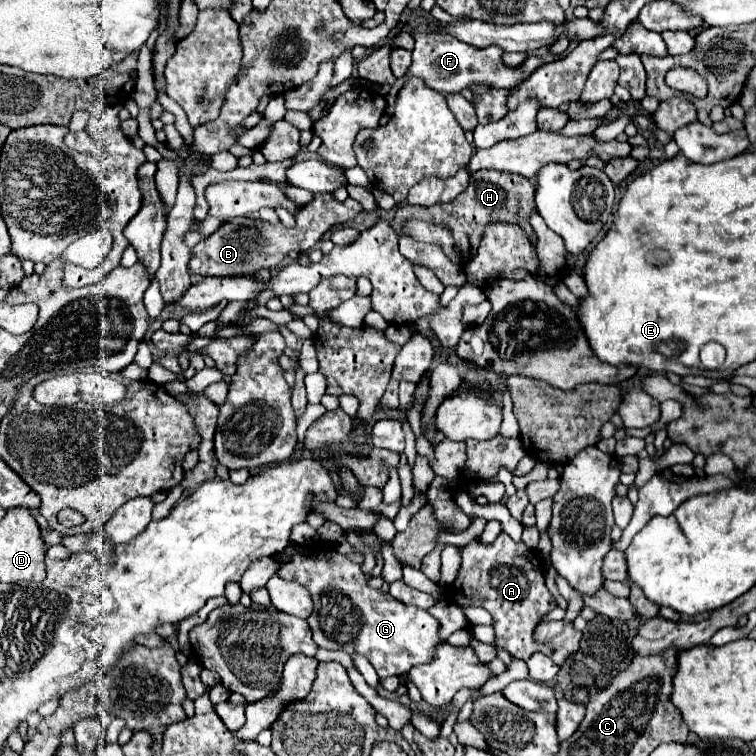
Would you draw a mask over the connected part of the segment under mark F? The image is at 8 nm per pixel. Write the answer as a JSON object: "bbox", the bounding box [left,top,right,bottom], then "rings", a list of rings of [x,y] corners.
{"bbox":[408,35,564,93],"rings":[[[436,35],[414,37],[414,41],[416,41],[414,51],[412,51],[414,63],[408,69],[408,75],[420,77],[430,89],[434,89],[438,93],[462,93],[464,89],[470,89],[470,91],[472,89],[514,89],[526,77],[530,77],[530,73],[534,73],[534,69],[538,69],[538,65],[542,65],[546,61],[557,61],[564,57],[564,55],[552,54],[548,45],[543,47],[544,55],[530,55],[524,63],[510,67],[502,59],[504,49],[500,49],[496,45],[478,49],[474,45],[466,45],[466,43],[454,41],[454,39],[438,41]]]}

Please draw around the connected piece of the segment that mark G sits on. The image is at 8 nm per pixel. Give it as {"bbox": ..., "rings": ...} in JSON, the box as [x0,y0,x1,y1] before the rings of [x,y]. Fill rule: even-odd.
{"bbox":[272,543,438,677],"rings":[[[294,543],[284,551],[272,555],[278,563],[276,575],[286,581],[304,585],[314,601],[314,611],[308,617],[308,625],[314,643],[322,649],[344,651],[350,657],[364,655],[378,677],[404,675],[410,667],[430,661],[438,639],[438,621],[424,609],[406,605],[382,589],[370,587],[370,575],[362,571],[360,563],[354,563],[348,555],[338,553],[334,547],[318,551],[318,555],[302,553]],[[286,555],[286,559],[280,559]]]}

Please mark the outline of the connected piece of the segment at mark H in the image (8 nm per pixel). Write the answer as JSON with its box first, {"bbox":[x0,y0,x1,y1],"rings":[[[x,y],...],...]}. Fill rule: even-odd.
{"bbox":[392,169,536,265],"rings":[[[482,169],[478,173],[472,173],[468,189],[450,203],[432,205],[432,207],[412,207],[412,205],[398,207],[398,211],[392,219],[392,227],[398,235],[402,235],[403,225],[410,219],[430,221],[430,223],[436,223],[436,225],[446,225],[452,231],[452,237],[454,237],[454,251],[456,251],[458,259],[462,261],[462,265],[466,265],[470,259],[474,259],[474,255],[478,251],[478,245],[482,241],[480,237],[484,237],[488,225],[492,225],[496,221],[508,221],[508,223],[520,225],[520,229],[536,245],[536,231],[530,225],[530,215],[534,211],[536,211],[534,185],[526,177]]]}

